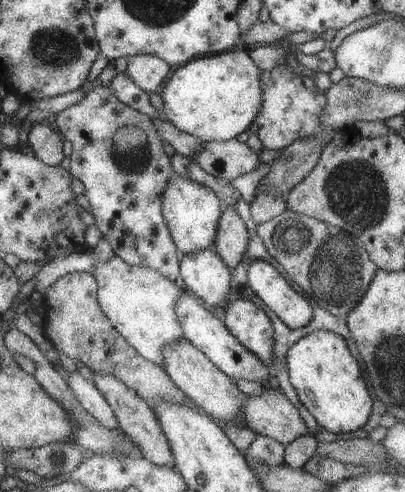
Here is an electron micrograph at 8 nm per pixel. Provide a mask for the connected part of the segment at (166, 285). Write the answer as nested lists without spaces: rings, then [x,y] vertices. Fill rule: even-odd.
[[[115,254],[106,262],[95,264],[91,276],[97,281],[97,299],[103,316],[122,333],[135,352],[162,366],[161,346],[179,342],[183,338],[173,310],[173,304],[181,294],[175,281],[167,280],[150,268],[128,265]]]

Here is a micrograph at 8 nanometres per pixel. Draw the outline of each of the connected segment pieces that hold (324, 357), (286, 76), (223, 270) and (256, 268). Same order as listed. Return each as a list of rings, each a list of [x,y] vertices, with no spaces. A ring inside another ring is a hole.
[[[315,330],[286,352],[288,379],[298,400],[315,418],[319,428],[343,434],[362,428],[371,414],[373,399],[365,374],[347,349],[347,343],[334,332]]]
[[[281,64],[273,70],[259,72],[259,86],[261,86],[261,108],[251,122],[247,132],[256,135],[262,148],[280,150],[294,140],[302,140],[307,136],[319,134],[319,116],[327,104],[325,92],[307,89],[301,81],[300,74],[295,74],[289,66]]]
[[[212,248],[179,255],[179,275],[184,287],[210,310],[226,306],[230,270]]]
[[[251,260],[247,280],[251,290],[287,328],[303,328],[311,322],[309,302],[297,294],[271,264]]]

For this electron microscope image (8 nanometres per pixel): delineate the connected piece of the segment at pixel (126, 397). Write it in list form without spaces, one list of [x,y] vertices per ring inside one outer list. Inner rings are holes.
[[[92,372],[92,375],[93,384],[103,395],[107,404],[111,406],[120,431],[135,444],[139,456],[143,457],[147,462],[151,462],[153,466],[167,466],[167,468],[175,470],[175,466],[173,466],[175,460],[173,460],[173,454],[171,454],[167,438],[165,438],[163,430],[161,430],[161,424],[157,422],[154,412],[147,406],[143,398],[137,396],[133,390],[129,390],[123,382],[117,380],[111,374],[95,374],[95,372]]]

